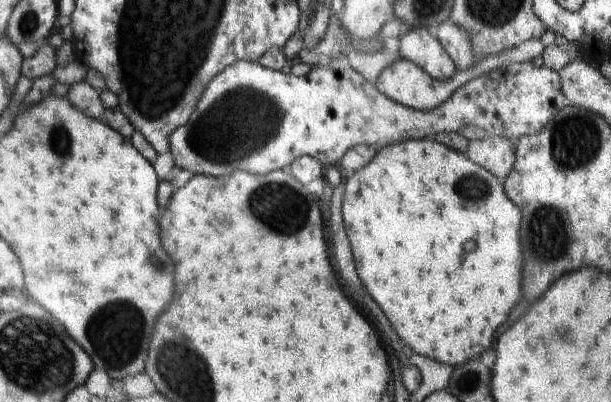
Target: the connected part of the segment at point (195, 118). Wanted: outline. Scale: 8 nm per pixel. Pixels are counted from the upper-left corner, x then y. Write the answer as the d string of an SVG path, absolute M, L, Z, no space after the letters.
M239 60L239 62L231 64L231 66L225 68L223 72L220 72L211 79L211 82L209 82L199 96L197 106L193 109L187 122L183 124L181 128L177 128L175 132L171 133L169 139L169 151L175 162L176 170L189 170L189 172L194 175L221 177L231 174L235 169L241 169L255 174L267 174L267 172L271 172L271 170L287 169L289 164L295 160L295 157L301 155L309 155L311 158L315 158L315 160L320 162L323 167L335 166L341 162L345 152L355 145L373 145L380 148L386 147L390 144L397 144L398 142L405 142L406 140L433 139L433 136L438 132L446 131L459 133L461 126L465 125L478 126L486 131L492 131L497 134L497 136L505 136L505 138L509 138L509 140L517 140L517 138L519 139L521 136L531 136L531 134L541 132L541 130L545 128L547 122L555 116L555 113L559 112L560 108L570 104L567 97L563 94L561 87L561 78L559 78L558 71L551 70L551 68L547 68L544 64L541 66L535 66L532 61L525 61L522 63L511 62L508 65L505 64L505 66L487 69L486 71L479 73L479 76L468 80L465 84L462 84L456 89L452 89L449 100L443 102L443 104L441 104L439 108L435 108L433 112L419 112L419 110L405 108L403 104L398 104L394 100L385 97L382 92L379 92L378 89L375 88L374 84L367 82L367 80L365 80L365 78L363 78L363 76L361 76L361 74L359 74L359 72L353 67L333 69L316 64L312 66L306 77L297 77L293 75L293 73L284 74L282 71L267 68L261 65L259 61L249 62L247 60Z

